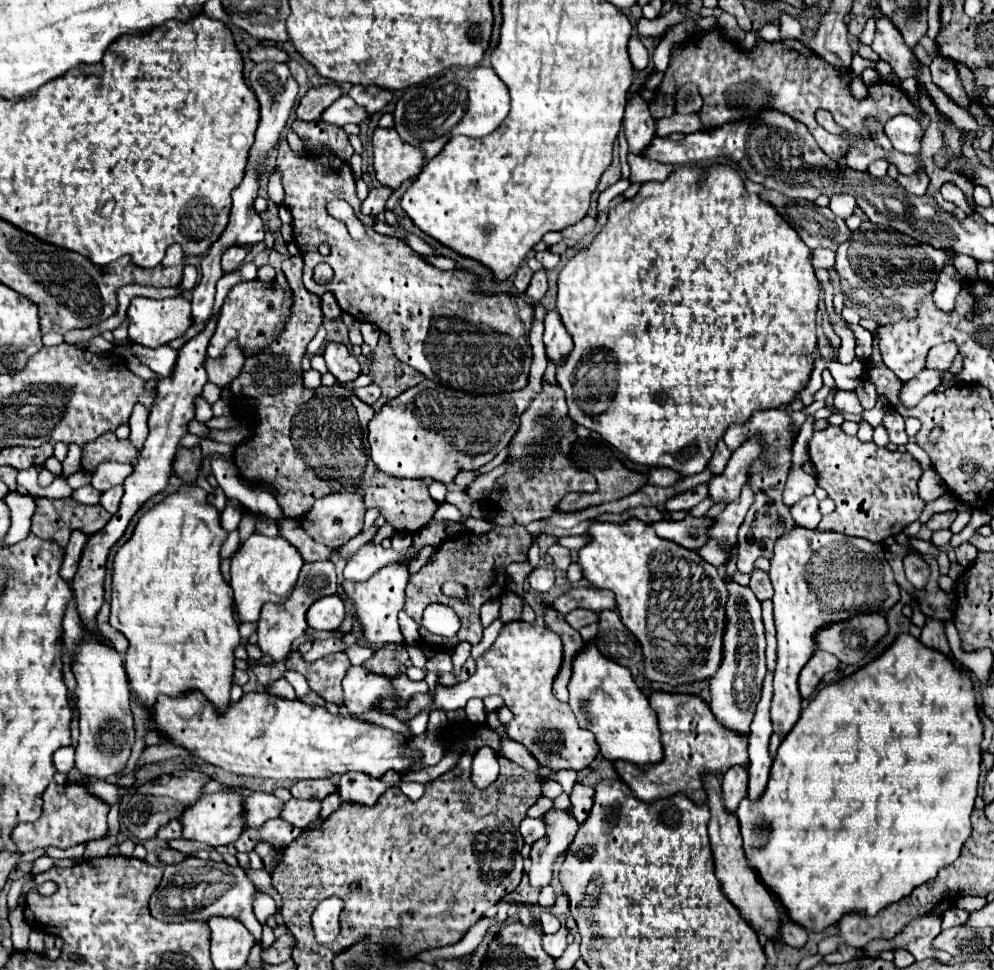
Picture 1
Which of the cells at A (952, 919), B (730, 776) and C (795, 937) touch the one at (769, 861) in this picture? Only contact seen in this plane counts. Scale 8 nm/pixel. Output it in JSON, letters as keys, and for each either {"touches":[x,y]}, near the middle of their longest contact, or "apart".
{"A":"apart","B":{"touches":[739,803]},"C":{"touches":[795,924]}}

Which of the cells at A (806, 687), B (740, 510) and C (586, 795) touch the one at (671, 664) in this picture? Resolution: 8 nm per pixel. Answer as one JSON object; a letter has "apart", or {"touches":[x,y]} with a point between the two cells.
{"A":"apart","B":{"touches":[707,561]},"C":"apart"}

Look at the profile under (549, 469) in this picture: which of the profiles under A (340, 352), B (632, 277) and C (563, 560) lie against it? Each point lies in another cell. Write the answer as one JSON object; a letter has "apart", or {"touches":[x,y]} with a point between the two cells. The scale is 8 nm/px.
{"A":"apart","B":{"touches":[566,404]},"C":"apart"}

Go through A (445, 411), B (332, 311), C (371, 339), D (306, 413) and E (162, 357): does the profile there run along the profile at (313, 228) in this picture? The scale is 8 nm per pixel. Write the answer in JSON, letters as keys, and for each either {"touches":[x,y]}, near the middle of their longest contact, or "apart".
{"A":{"touches":[497,391]},"B":{"touches":[333,297]},"C":{"touches":[373,324]},"D":{"touches":[302,280]},"E":"apart"}

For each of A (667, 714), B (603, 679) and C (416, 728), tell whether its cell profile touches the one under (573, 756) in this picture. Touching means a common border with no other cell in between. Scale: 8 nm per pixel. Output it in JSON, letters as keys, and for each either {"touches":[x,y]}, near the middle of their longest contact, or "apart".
{"A":"apart","B":{"touches":[583,728]},"C":{"touches":[418,714]}}

